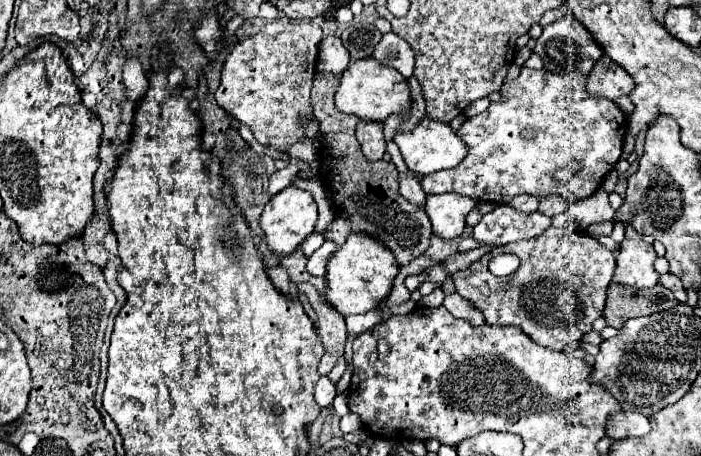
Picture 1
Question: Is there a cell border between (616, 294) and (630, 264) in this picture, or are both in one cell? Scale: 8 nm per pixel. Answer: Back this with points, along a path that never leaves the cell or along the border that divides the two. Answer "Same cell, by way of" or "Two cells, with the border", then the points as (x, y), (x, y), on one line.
Two cells, with the border (612, 282), (619, 283), (619, 285), (633, 287), (633, 289), (636, 290), (651, 288), (658, 284)

